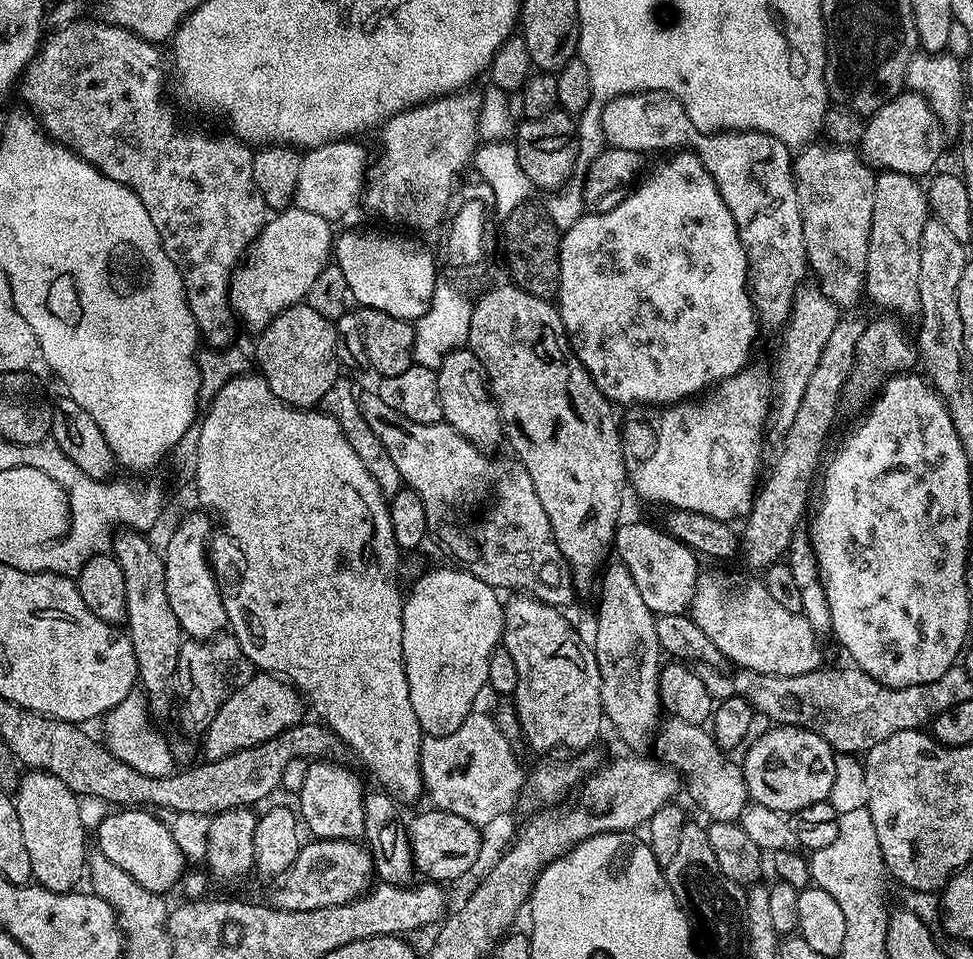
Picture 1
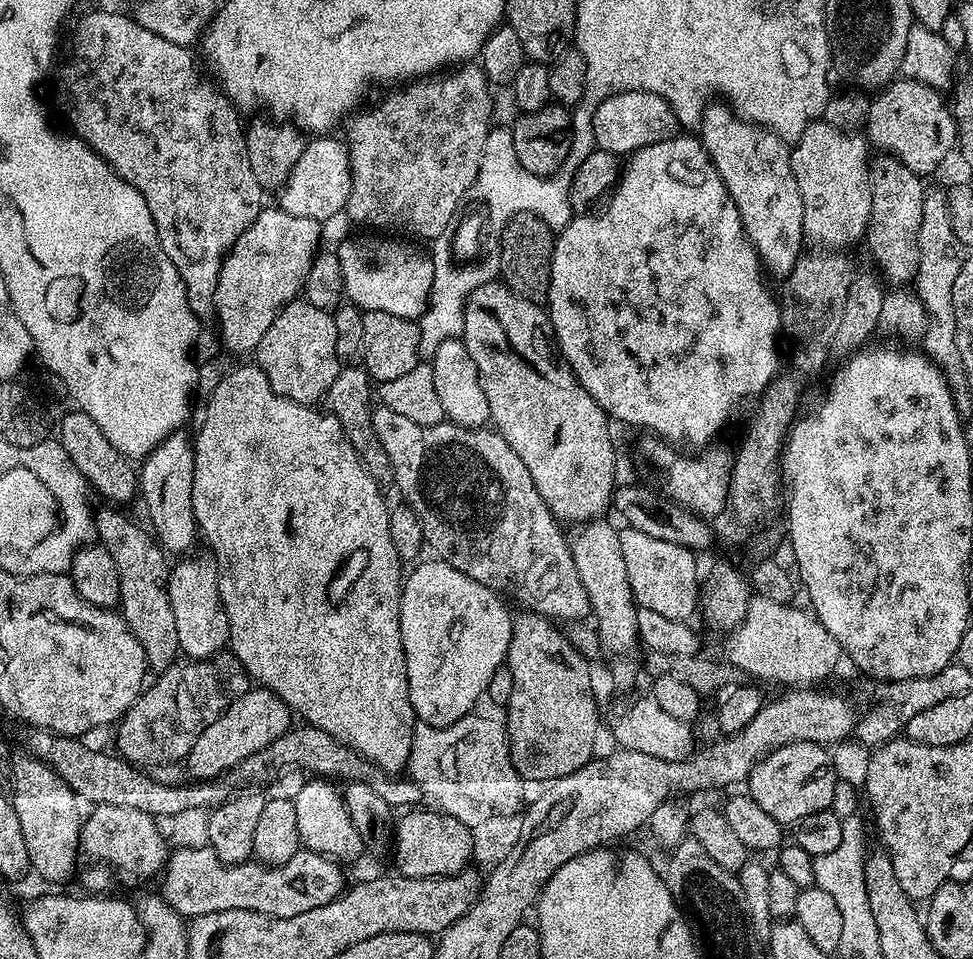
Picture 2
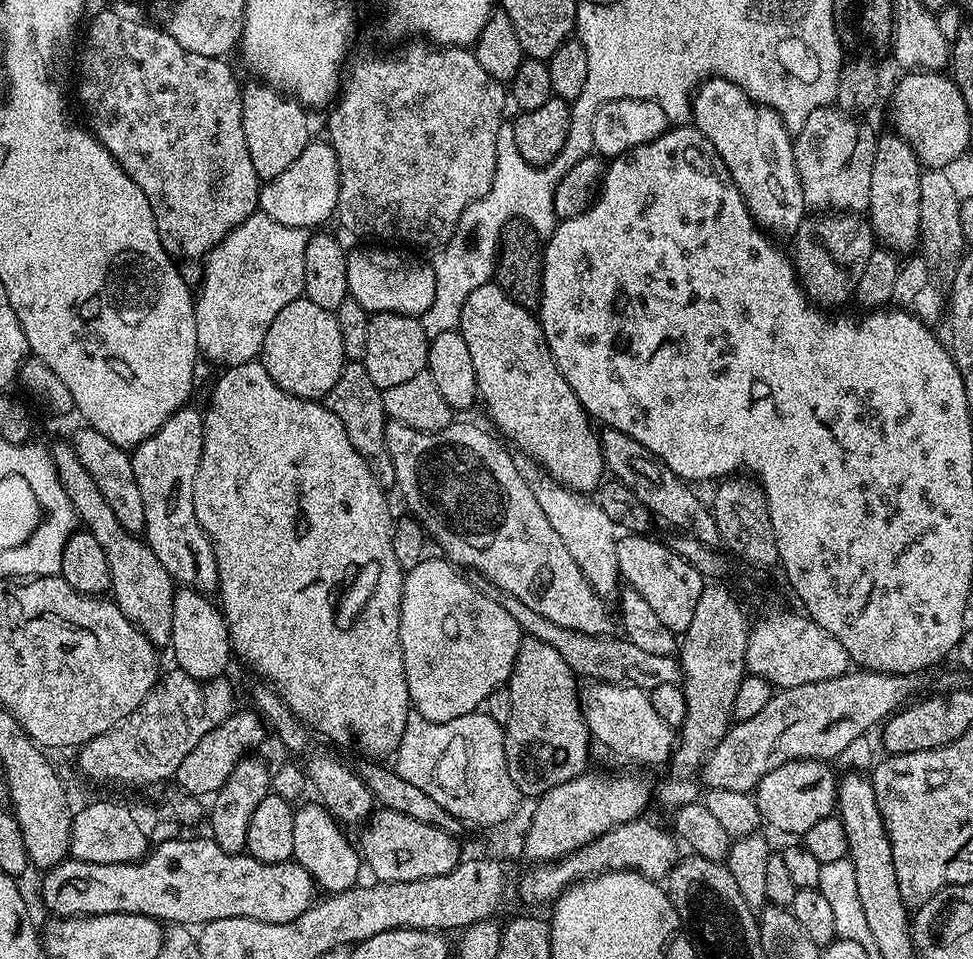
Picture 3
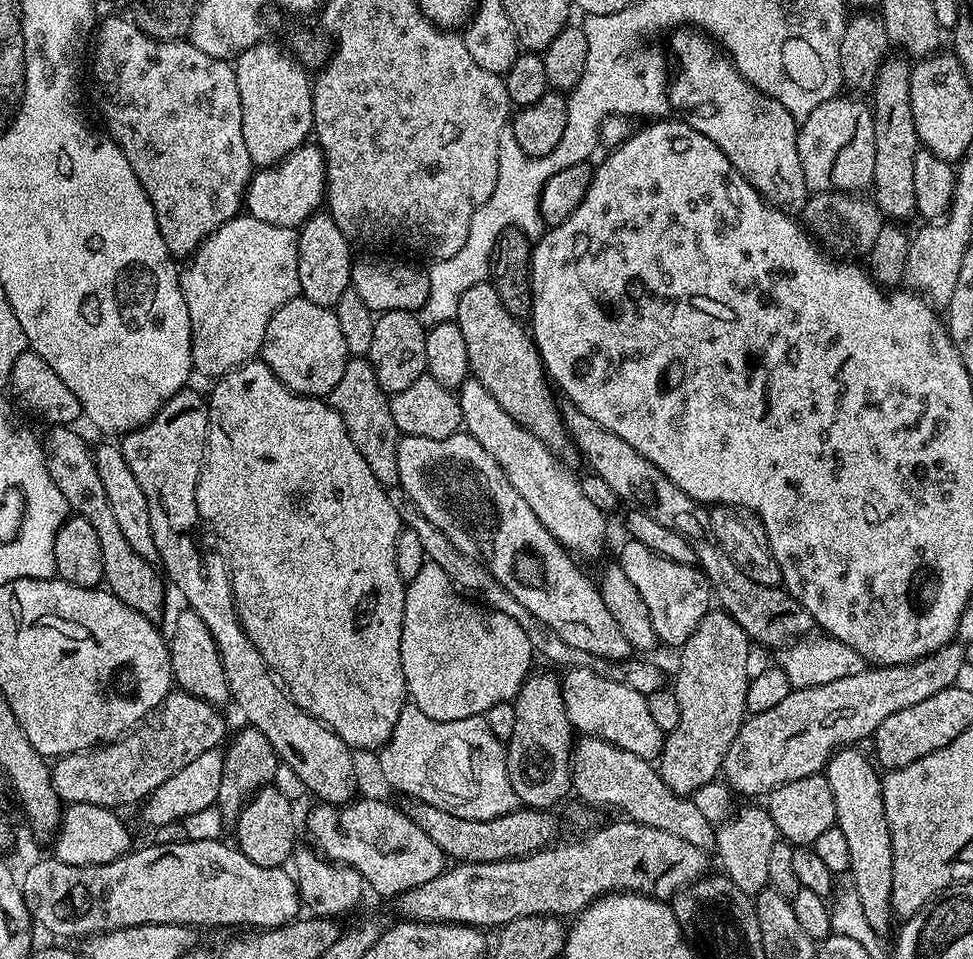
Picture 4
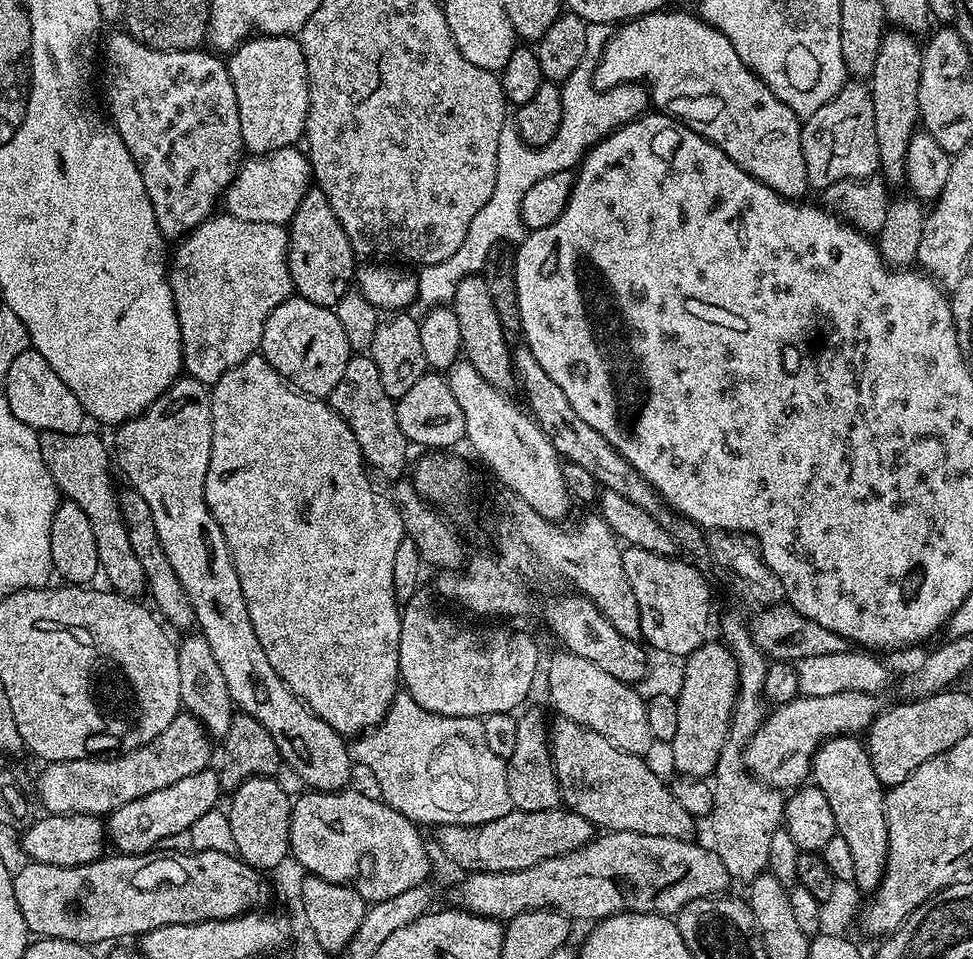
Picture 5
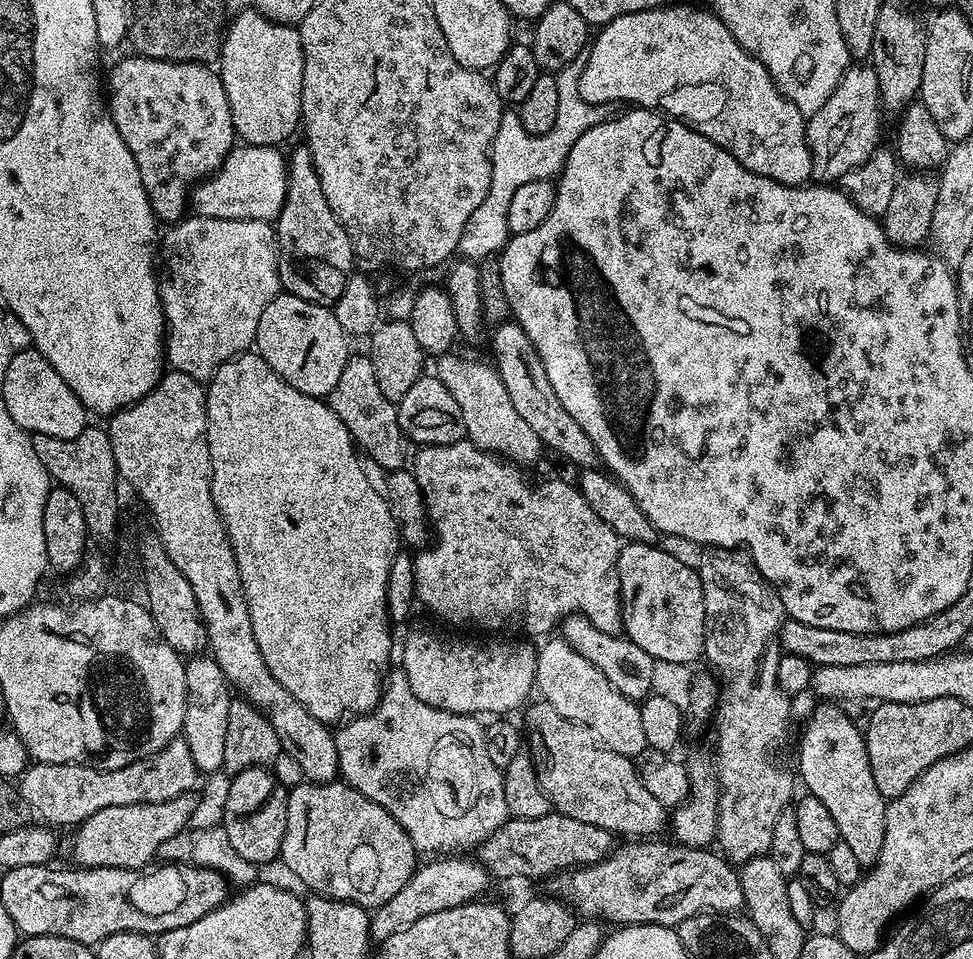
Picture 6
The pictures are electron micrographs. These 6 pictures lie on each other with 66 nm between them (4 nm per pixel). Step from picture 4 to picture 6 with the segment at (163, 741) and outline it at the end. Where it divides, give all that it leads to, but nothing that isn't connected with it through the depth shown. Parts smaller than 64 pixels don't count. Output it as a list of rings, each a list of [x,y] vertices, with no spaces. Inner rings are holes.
[[[177,738],[169,742],[158,754],[145,760],[122,766],[113,772],[86,764],[37,764],[28,767],[19,777],[18,787],[22,798],[45,825],[72,824],[79,826],[90,814],[106,810],[106,806],[131,804],[157,804],[189,795],[196,784],[198,769],[188,741]]]

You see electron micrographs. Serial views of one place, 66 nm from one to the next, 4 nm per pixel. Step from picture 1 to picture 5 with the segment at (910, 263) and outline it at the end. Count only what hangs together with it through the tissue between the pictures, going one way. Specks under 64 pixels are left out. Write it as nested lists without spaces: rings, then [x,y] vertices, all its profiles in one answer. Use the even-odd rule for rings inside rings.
[[[903,30],[885,31],[882,46],[878,46],[878,58],[870,77],[874,102],[874,130],[880,159],[879,175],[889,185],[904,180],[906,146],[910,146],[912,133],[917,131],[920,119],[918,106],[918,82],[922,78],[922,44],[913,33]]]

